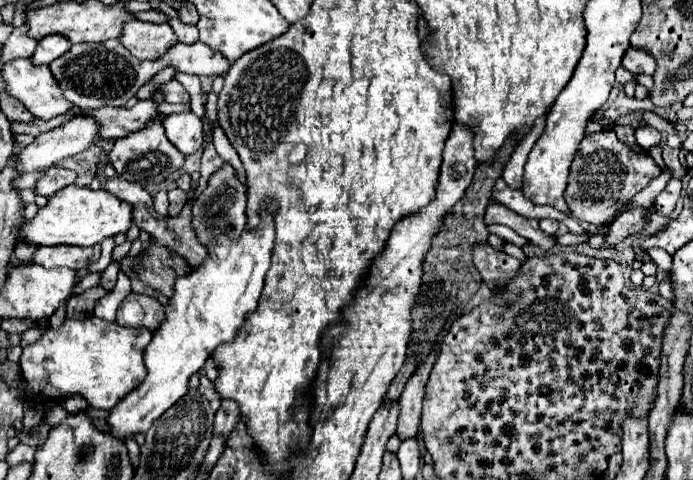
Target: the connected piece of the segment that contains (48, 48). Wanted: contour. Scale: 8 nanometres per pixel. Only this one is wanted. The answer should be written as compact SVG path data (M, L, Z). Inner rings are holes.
M48 36L48 38L42 38L38 42L38 48L32 56L32 62L36 64L48 64L48 62L54 62L56 58L60 58L60 54L66 54L66 50L70 50L70 42L68 38L60 38L58 36Z

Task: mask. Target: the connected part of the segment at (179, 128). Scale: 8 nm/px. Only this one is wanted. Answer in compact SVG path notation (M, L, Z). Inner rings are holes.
M194 112L170 114L164 120L168 140L186 156L196 154L204 148L204 126Z

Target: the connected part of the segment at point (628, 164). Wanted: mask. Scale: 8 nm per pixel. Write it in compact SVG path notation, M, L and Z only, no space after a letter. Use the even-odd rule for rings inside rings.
M604 128L600 132L584 136L584 140L580 142L570 168L564 200L576 220L588 224L610 224L614 216L658 176L660 168L652 160L652 156L630 152L616 138L616 132L612 128Z

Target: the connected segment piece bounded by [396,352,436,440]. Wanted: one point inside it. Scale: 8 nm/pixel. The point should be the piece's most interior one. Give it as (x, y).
(410, 402)

